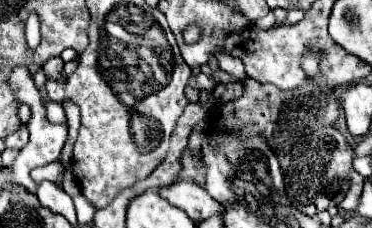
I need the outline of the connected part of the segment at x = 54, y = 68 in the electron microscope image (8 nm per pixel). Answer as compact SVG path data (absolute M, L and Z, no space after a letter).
M53 57L53 59L49 59L49 61L43 65L43 73L47 75L47 79L53 79L53 81L57 81L57 83L65 83L65 77L61 75L63 65L65 65L63 59Z

